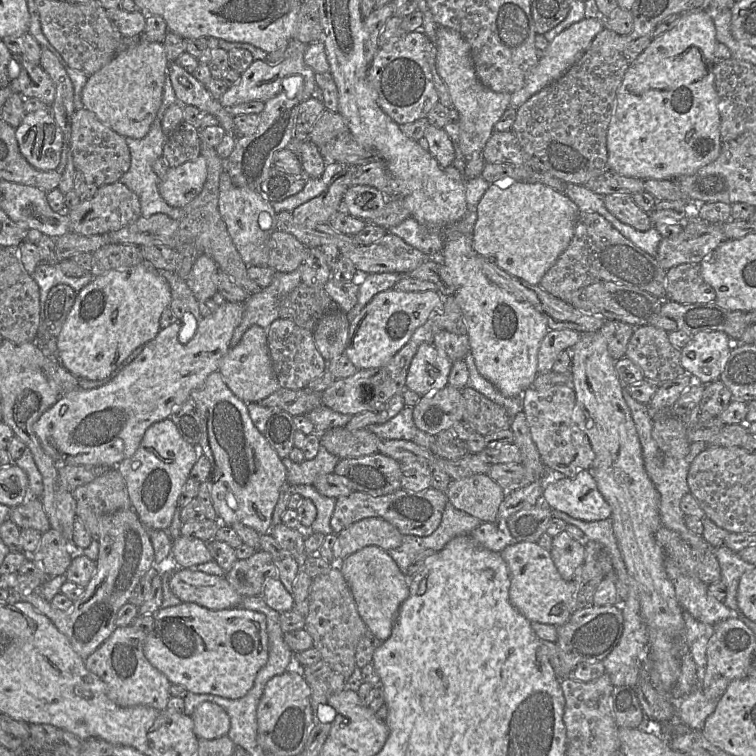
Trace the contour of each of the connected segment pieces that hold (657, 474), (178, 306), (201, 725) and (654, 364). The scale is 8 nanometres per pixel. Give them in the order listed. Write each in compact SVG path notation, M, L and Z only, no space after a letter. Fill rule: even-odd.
M626 387L622 388L622 395L630 409L631 416L642 446L642 455L645 470L660 495L659 510L662 526L677 532L682 537L682 539L688 542L692 547L696 549L706 549L710 547L714 550L715 553L715 548L710 545L702 535L697 535L686 527L686 515L684 514L680 506L683 496L690 492L687 482L687 476L690 466L696 456L706 449L706 447L708 446L707 442L691 443L689 453L681 459L666 456L659 449L656 441L652 437L653 421L651 418L651 409L646 404L640 403L632 398Z
M159 271L159 273L166 279L171 290L170 308L176 318L181 321L185 314L194 316L197 322L203 317L199 312L199 302L193 295L186 282L181 279L175 272Z
M203 702L191 715L194 722L194 732L200 739L213 740L228 734L230 717L218 704Z
M649 324L634 329L627 346L626 357L641 369L645 379L658 386L686 373L681 364L681 350L670 343L668 332Z

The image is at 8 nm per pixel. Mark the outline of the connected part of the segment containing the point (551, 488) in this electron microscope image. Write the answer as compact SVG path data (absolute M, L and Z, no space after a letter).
M588 470L579 472L575 477L555 479L555 476L549 475L542 499L551 509L584 521L605 520L612 514L610 505Z

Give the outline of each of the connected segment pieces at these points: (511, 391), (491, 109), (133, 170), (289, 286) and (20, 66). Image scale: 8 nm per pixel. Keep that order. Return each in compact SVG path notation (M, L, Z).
M446 231L441 255L443 265L456 278L454 297L462 311L478 372L506 397L514 397L531 387L537 372L541 341L550 330L546 319L528 302L493 284L480 267L480 257L472 247L471 235Z
M438 25L436 30L436 65L459 114L460 149L468 162L474 153L482 153L494 125L510 106L511 94L499 93L485 87L477 78L469 43L455 30Z
M168 66L164 82L162 103L148 134L142 139L125 138L130 150L131 164L129 170L121 177L120 181L138 196L141 207L141 216L145 218L158 213L166 214L173 220L179 220L181 217L182 208L171 207L161 197L159 192L159 184L161 180L153 171L153 163L163 155L163 146L167 139L167 136L162 130L162 119L166 110L175 103L178 103L178 100L171 83Z
M298 270L289 273L275 271L271 284L252 294L244 303L242 319L234 330L229 349L239 343L252 325L258 325L267 332L273 321L279 319L279 305L282 299L300 283L302 281Z
M12 55L7 72L13 93L21 94L23 98L37 98L50 106L53 104L55 84L40 65L32 64L19 55Z

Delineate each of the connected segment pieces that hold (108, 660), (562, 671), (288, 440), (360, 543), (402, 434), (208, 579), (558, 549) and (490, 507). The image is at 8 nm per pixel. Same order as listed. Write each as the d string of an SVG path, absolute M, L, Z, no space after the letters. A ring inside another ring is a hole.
M132 625L117 627L111 636L86 660L86 668L101 678L107 686L109 698L121 707L149 706L167 709L172 683L147 660L144 655L146 633Z
M620 604L595 606L590 605L585 608L577 609L569 618L569 620L557 627L557 640L556 645L557 653L557 666L554 672L559 680L571 677L571 673L576 666L582 662L597 662L602 661L617 645L623 632L623 615Z
M285 410L271 416L266 423L265 438L281 459L289 457L297 431L293 416Z
M365 518L337 534L338 542L333 547L335 563L370 545L385 551L398 548L404 535L382 518Z
M405 406L396 416L382 424L372 424L367 429L381 439L412 441L419 429L413 420L413 407Z
M177 568L169 577L169 587L182 602L196 603L211 610L237 607L243 598L225 576L210 575L193 568Z
M564 530L553 537L550 553L560 576L573 581L577 568L584 562L584 545Z
M487 474L452 480L446 491L448 501L457 509L481 522L497 520L498 509L507 492Z

